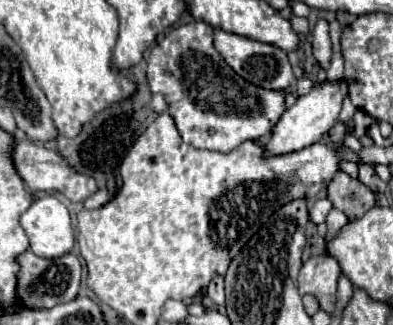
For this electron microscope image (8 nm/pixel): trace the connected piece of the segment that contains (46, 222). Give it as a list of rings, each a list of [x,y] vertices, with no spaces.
[[[52,195],[36,199],[20,217],[20,225],[30,239],[30,249],[38,257],[56,259],[74,245],[74,229],[68,209]]]

